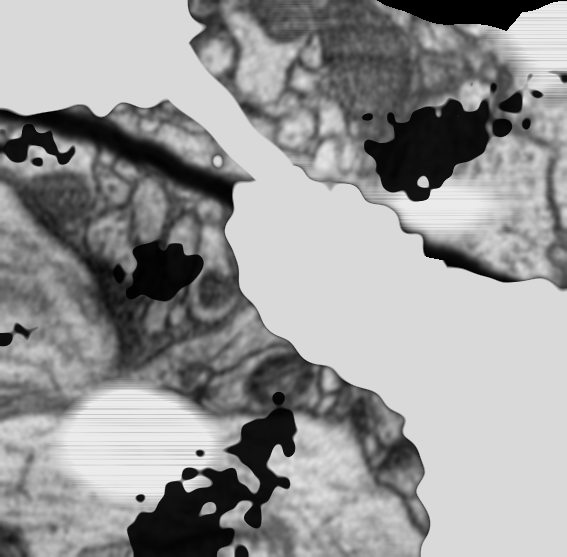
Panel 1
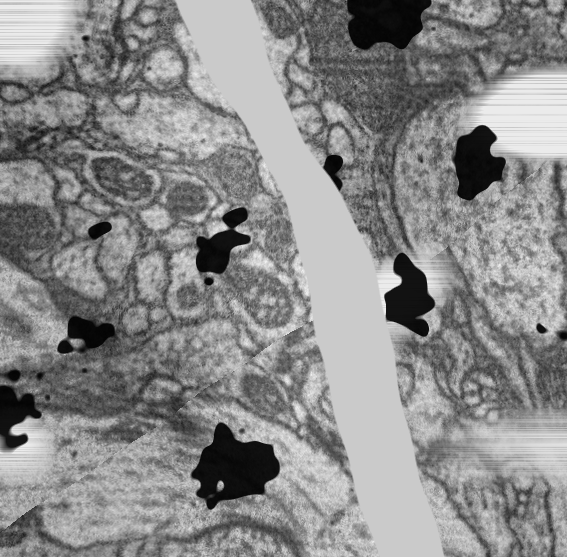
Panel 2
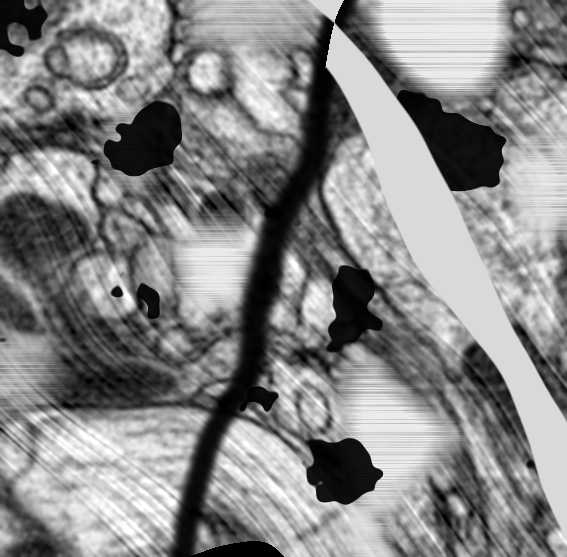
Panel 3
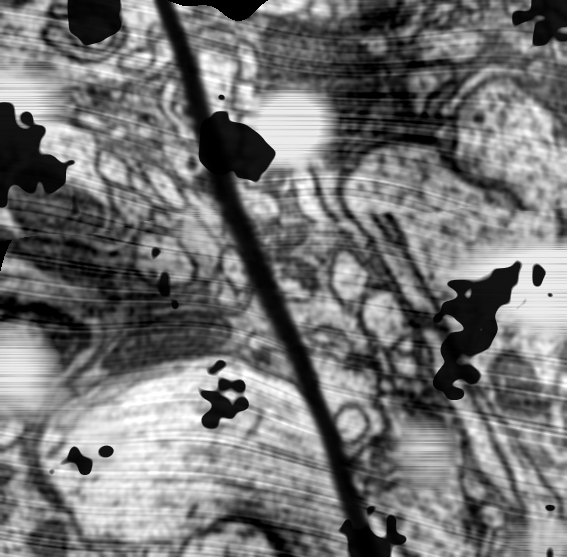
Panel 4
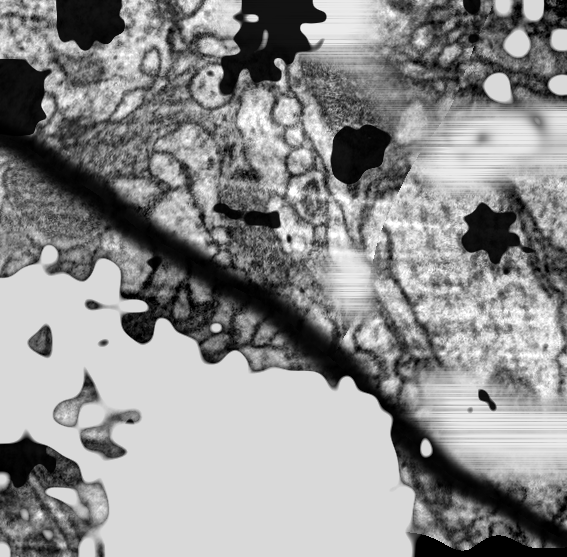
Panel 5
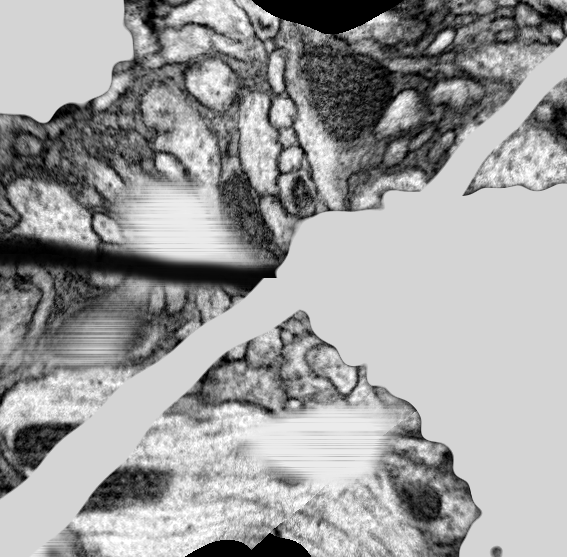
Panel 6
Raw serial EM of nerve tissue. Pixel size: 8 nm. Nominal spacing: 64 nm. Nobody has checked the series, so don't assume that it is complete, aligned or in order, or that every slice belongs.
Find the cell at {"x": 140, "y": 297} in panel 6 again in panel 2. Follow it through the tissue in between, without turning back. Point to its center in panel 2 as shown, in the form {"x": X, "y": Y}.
{"x": 120, "y": 241}

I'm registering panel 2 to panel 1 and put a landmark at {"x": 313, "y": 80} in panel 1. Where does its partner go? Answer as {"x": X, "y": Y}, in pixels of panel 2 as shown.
{"x": 307, "y": 75}

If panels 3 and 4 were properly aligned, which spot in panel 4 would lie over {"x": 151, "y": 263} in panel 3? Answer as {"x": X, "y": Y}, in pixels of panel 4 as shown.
{"x": 189, "y": 230}

